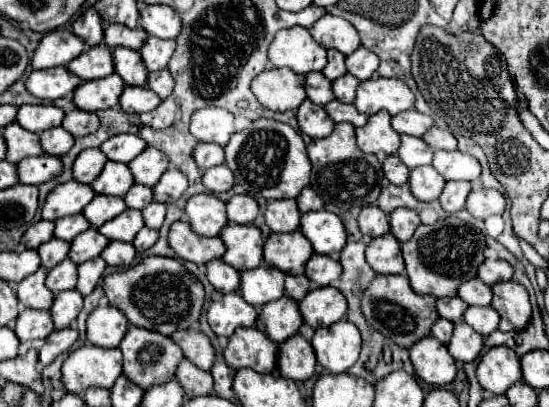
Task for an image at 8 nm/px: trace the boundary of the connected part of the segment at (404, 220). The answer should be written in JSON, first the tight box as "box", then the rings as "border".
{"box":[389,208,419,242],"border":[[[397,208],[389,214],[389,226],[391,226],[391,234],[395,234],[395,238],[399,242],[405,242],[413,236],[415,228],[419,226],[419,214],[415,210],[409,208]]]}

